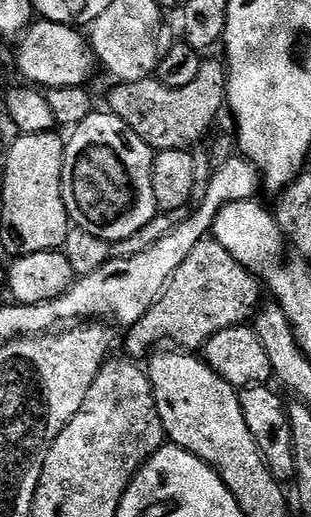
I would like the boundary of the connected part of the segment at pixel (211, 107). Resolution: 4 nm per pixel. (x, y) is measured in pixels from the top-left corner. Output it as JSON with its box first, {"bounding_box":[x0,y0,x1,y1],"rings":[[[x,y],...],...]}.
{"bounding_box":[107,59,228,152],"rings":[[[216,59],[201,62],[198,77],[182,89],[170,89],[162,85],[155,77],[149,77],[133,83],[117,82],[116,88],[108,95],[107,110],[116,115],[153,152],[178,149],[186,151],[195,148],[199,139],[212,127],[212,122],[223,112],[228,98],[228,69],[223,62]]]}

